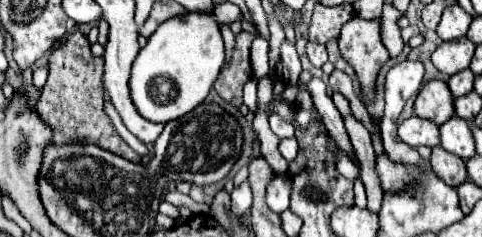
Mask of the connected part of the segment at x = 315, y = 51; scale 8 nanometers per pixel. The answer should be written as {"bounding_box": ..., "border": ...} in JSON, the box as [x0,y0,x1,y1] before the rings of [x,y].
{"bounding_box":[307,42,327,68],"border":[[[309,42],[309,44],[307,44],[307,56],[309,56],[309,60],[313,62],[313,66],[321,68],[321,66],[327,62],[325,44],[313,44],[313,42]]]}

